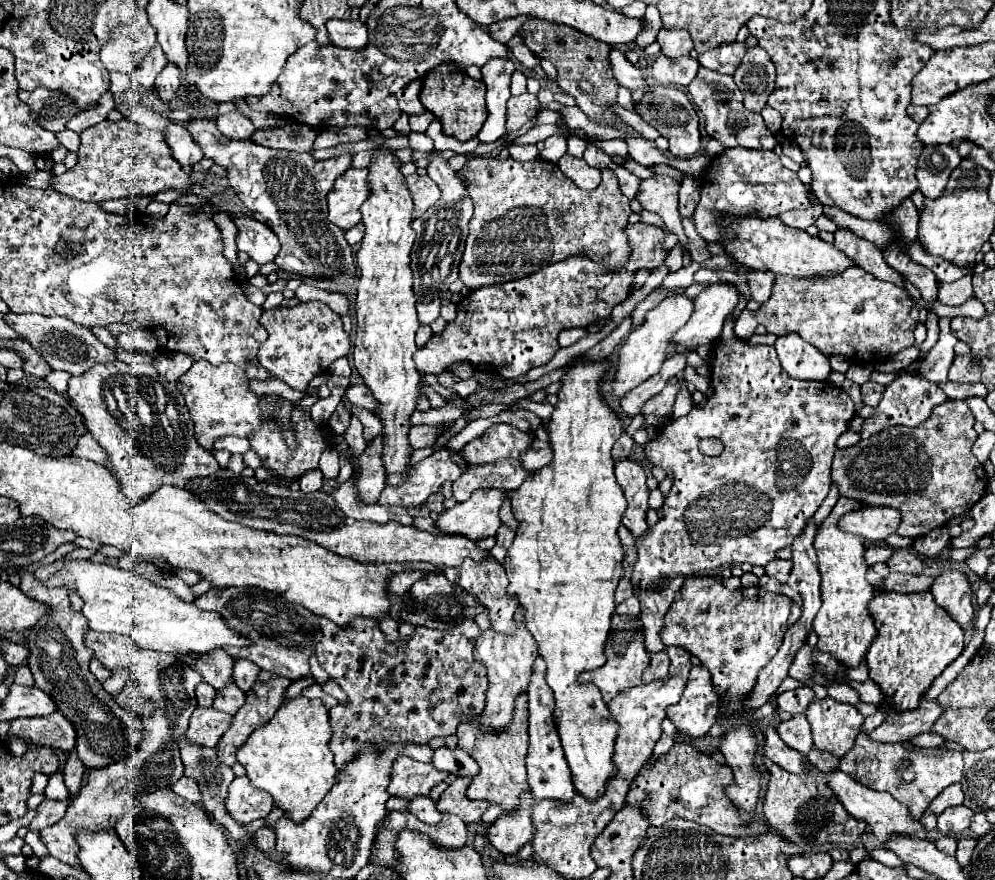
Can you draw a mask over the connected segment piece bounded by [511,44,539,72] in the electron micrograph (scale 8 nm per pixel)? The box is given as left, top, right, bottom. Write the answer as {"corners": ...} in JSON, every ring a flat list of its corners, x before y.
{"corners":[[519,44,519,46,515,46,513,50,513,58,515,60,519,60,527,70,535,70,535,66,539,66,539,58,537,58,537,54,535,52,531,52,529,50,529,46,525,46,525,44]]}

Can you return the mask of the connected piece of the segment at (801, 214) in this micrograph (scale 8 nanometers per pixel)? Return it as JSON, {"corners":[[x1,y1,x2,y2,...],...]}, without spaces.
{"corners":[[811,194,811,206,807,210,789,210,779,214,779,218,787,224,787,226,795,226,799,230,805,230,807,226,815,224,815,220,823,214,823,204,815,198,815,194]]}

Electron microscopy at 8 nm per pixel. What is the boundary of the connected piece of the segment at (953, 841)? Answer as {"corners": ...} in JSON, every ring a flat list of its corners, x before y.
{"corners":[[937,836,935,846,937,846,941,852,945,852,945,854,953,856,953,854,955,854,955,850,957,850,957,838,949,838,949,836]]}

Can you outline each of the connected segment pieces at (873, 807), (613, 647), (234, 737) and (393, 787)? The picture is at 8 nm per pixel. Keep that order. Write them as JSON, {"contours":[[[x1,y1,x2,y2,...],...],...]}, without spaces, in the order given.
{"contours":[[[833,770,833,772,825,772,823,774,827,780,827,786,831,788,831,792,837,796,837,800,843,804,843,808,857,820,865,820,871,830,875,832,875,836,879,838,879,842,885,842,891,834,911,834,915,838,929,838,927,832,921,828,919,822,913,822,909,818,907,806,903,806,901,802,897,802,895,798,891,798,891,794,887,792,875,792,859,782,855,782,851,776,843,774,841,770]],[[613,614,613,624,611,624,607,644,605,644,605,656,607,656,607,662,601,668,579,674,577,682,579,684,587,684,587,682,595,684,601,690,603,700,611,702,611,698,619,690,629,688,629,686,639,686,641,684,641,674,647,668,649,654,643,646,643,626,641,626,639,618,627,618,627,616]],[[265,670,259,672,251,690,245,692,245,696,247,696,245,704,237,710,229,730,221,736,221,740,217,744,217,754,219,754,221,762,225,762,227,766,233,766,237,762,235,760,235,750,243,744,243,740,247,740,247,734,251,734,251,730,255,730,255,726,261,726,263,722,267,722,267,718,271,718,271,714,275,714,275,706,279,706,279,702,283,702,285,690,287,690,289,684,291,684,291,680,287,680,283,676,277,676,273,672,265,672]],[[399,756,393,766,391,784,387,786,387,792,391,796,399,798,413,798,413,796,427,796,431,788,439,782,443,782,449,774,435,770,431,764,417,762,407,756]]]}

